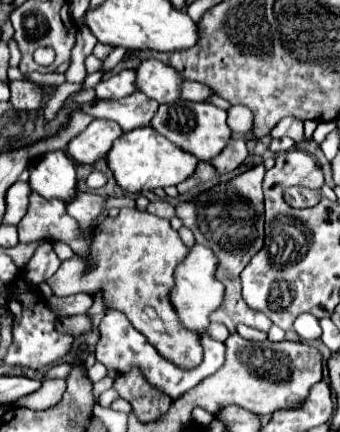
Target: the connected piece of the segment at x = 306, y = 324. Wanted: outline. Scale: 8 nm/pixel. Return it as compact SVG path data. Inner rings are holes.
M301 314L295 322L295 332L303 340L317 340L321 336L321 326L319 320L313 314Z

